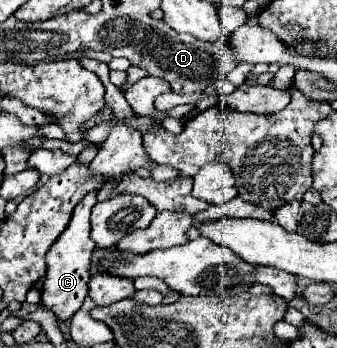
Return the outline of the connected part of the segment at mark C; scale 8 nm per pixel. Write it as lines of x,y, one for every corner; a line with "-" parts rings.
98,192
86,194
86,198
78,202
78,206
74,208
70,226
66,226
66,230
58,236
58,242
54,242
54,246
46,254
48,272
46,272
46,282
42,290
42,304
46,308
52,308
58,320
66,320
74,316
88,294
90,256
92,256
92,250
96,248
96,244
90,238
90,210
96,204
96,196

